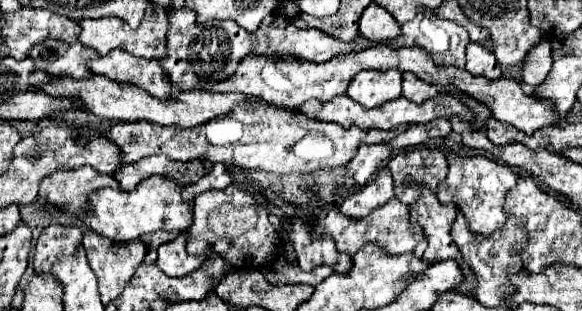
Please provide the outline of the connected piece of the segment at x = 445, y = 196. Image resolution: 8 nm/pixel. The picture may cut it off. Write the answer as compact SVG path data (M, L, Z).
M448 153L448 175L438 183L438 199L442 203L454 203L468 219L468 225L478 235L492 235L498 227L504 225L506 213L502 211L506 193L516 185L518 173L504 163L496 163L488 157L476 155L466 157L458 153Z

